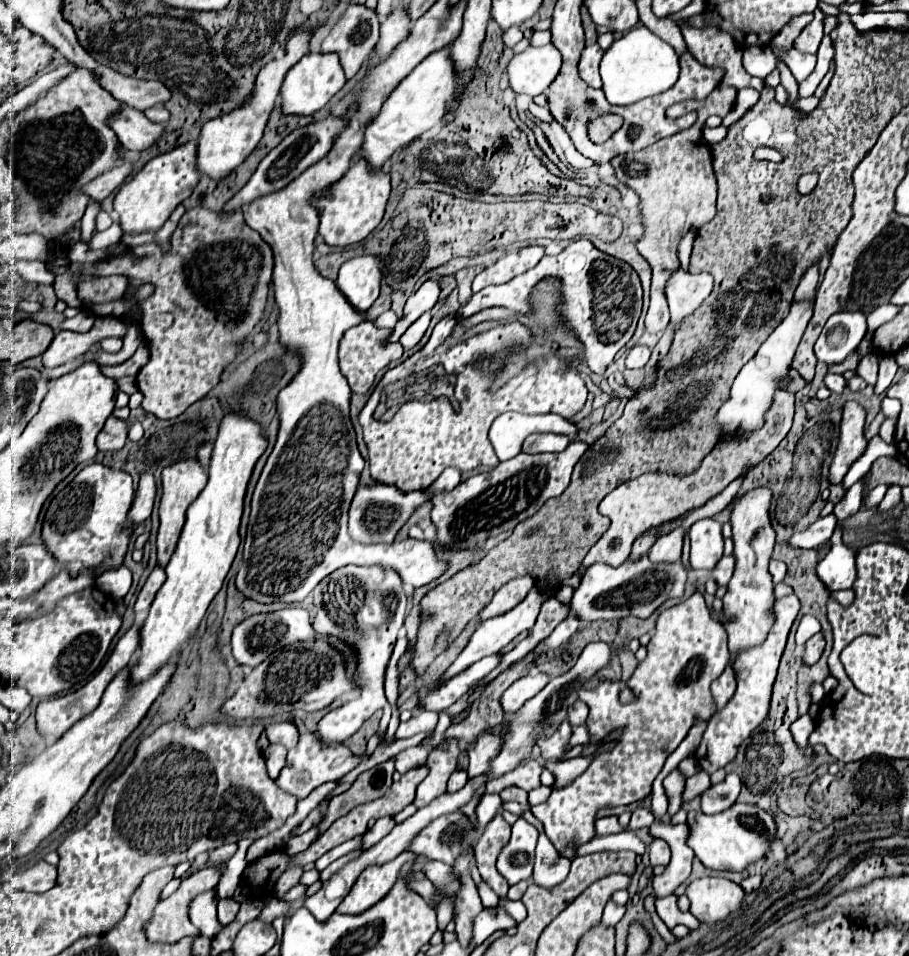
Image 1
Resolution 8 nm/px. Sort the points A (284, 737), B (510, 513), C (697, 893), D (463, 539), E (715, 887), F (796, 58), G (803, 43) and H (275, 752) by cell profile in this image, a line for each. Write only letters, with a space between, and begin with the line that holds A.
A
B D
C E
F
G
H

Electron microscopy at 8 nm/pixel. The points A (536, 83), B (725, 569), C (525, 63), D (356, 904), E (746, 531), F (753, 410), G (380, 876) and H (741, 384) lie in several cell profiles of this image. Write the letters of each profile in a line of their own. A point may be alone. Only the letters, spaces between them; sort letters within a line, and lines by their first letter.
A C
B
D G
E
F H

